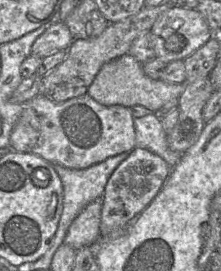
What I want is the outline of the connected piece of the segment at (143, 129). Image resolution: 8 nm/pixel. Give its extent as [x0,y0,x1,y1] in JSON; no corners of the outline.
[134,113,182,168]

